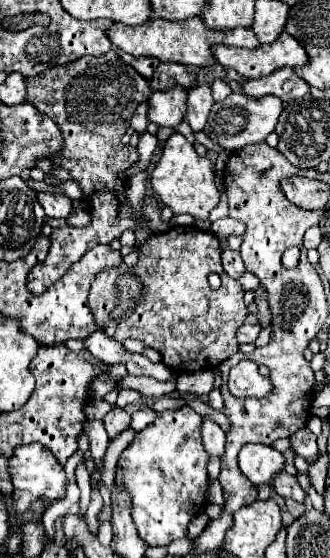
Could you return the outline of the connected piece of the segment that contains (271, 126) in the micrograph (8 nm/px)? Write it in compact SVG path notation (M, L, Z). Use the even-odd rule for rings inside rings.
M231 94L223 102L213 104L203 132L225 150L237 150L237 148L243 148L245 144L263 142L275 130L281 110L283 110L283 102L277 100L277 96L247 98L243 94Z

